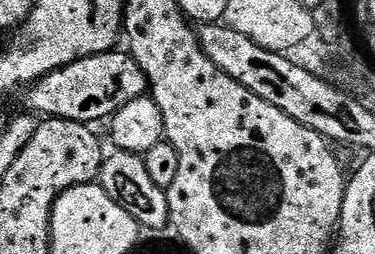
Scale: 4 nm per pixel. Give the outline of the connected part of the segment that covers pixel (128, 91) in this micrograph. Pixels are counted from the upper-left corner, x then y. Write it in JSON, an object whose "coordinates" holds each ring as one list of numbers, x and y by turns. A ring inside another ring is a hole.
{"coordinates":[[110,51,96,53,93,57,81,57,75,63,28,86,29,105,45,119,61,117,65,121,94,123,112,118,127,103,136,97,146,96,147,82,139,63,128,52]]}

